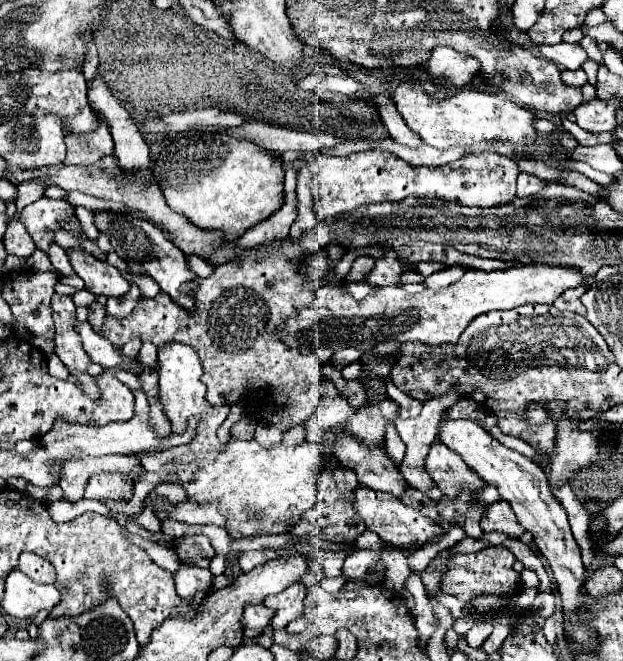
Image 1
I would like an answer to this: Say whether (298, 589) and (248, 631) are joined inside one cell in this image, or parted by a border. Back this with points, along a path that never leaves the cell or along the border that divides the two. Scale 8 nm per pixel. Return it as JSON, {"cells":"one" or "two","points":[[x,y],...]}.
{"cells":"two","points":[[263,604],[267,608],[270,608],[275,611],[275,615],[271,620],[271,625]]}

